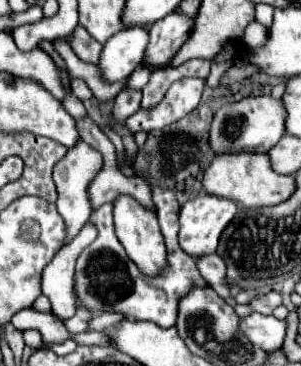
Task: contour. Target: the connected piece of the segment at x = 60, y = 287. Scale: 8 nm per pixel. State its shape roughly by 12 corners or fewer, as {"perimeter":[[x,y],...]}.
{"perimeter":[[91,221],[43,271],[43,295],[67,321],[75,313],[75,269],[97,237]]}

